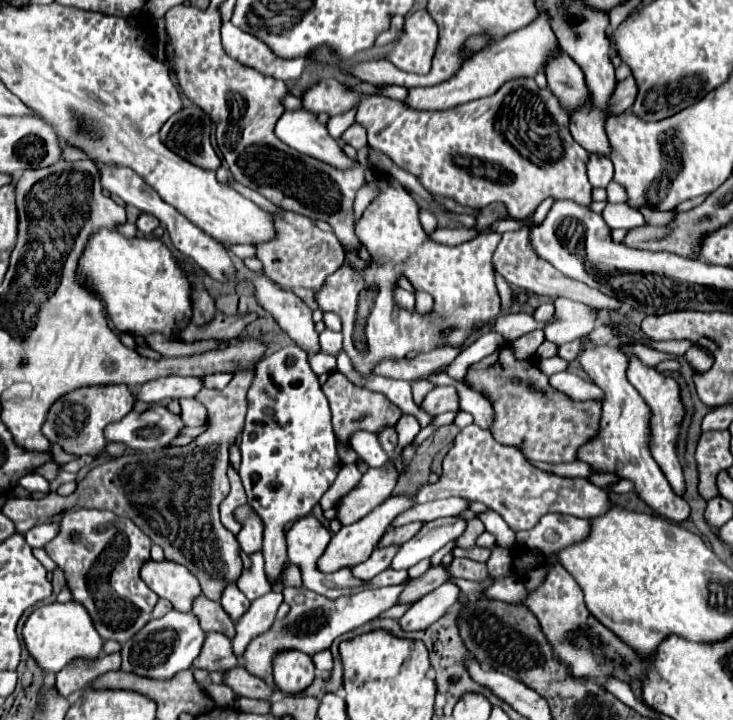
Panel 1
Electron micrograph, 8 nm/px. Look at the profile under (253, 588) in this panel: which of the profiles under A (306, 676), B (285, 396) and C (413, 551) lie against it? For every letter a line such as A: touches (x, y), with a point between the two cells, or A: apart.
A: apart
B: touches (264, 567)
C: apart

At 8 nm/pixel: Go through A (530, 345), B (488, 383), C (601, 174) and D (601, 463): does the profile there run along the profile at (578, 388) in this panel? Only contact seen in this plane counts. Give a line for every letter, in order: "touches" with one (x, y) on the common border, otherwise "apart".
A: apart
B: touches (568, 395)
C: apart
D: touches (596, 386)

